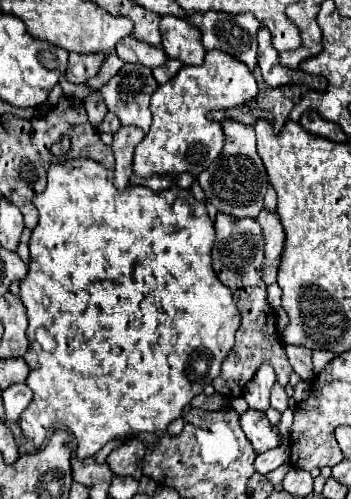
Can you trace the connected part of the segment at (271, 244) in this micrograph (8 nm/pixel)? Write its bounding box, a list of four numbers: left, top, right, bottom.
[256,210,284,284]

